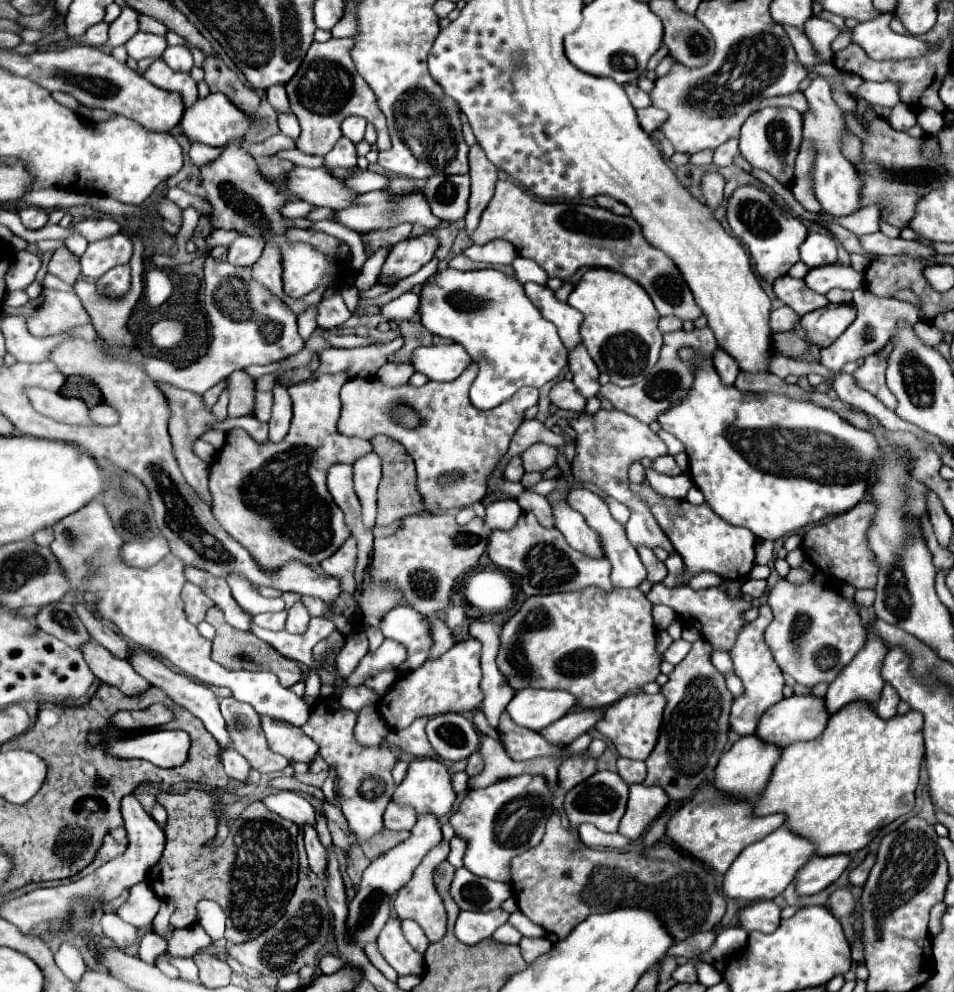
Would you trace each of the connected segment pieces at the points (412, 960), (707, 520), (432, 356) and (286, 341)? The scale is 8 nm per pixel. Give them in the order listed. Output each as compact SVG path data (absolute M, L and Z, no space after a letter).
M398 918L388 920L378 936L378 950L386 958L386 962L400 974L424 974L424 956L416 952L400 932Z
M630 484L630 486L638 496L642 496L648 502L658 526L664 530L674 550L684 560L684 572L676 586L688 584L690 578L700 572L714 572L724 580L736 580L750 574L750 570L754 568L754 558L756 558L754 556L756 536L748 532L748 528L730 526L708 504L694 506L688 500L662 498L648 484Z
M438 344L438 346L422 346L412 354L412 366L418 372L424 372L430 380L450 382L458 378L468 366L472 358L460 344Z
M206 260L204 308L212 324L212 344L209 345L206 356L202 356L188 368L176 368L172 362L142 356L138 348L128 352L128 358L134 364L142 364L142 368L152 380L164 380L182 390L204 394L208 388L224 380L234 370L248 368L254 364L272 364L276 360L282 360L284 356L290 356L292 352L298 352L304 340L300 338L296 328L296 314L292 314L292 310L278 296L268 292L268 288L256 284L256 280L252 280L250 270L252 268L248 266L234 266L228 260Z

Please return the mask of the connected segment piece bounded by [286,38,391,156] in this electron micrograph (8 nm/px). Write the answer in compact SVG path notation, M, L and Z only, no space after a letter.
M332 38L324 44L314 42L310 46L306 58L302 60L298 72L286 84L290 110L296 114L298 122L302 126L302 132L298 136L298 150L302 150L306 154L326 156L334 148L338 138L342 136L340 124L348 116L362 116L376 126L376 145L379 152L391 148L391 138L388 126L386 126L386 118L384 118L382 110L378 108L376 94L362 80L362 76L358 74L354 62L350 58L352 46L354 46L352 38L342 38L342 40Z

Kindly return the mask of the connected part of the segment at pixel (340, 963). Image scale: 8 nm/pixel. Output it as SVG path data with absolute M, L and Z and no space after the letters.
M326 954L326 956L322 956L320 958L320 970L322 970L322 974L334 974L336 970L342 970L344 966L346 966L346 962L342 960L342 958L338 958L338 956L332 956L332 954Z

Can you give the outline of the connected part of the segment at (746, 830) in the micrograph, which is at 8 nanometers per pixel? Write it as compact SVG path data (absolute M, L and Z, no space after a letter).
M702 784L700 788L696 788L690 800L674 810L672 818L666 824L666 836L688 856L706 864L716 874L724 874L746 846L766 838L770 832L780 828L782 822L784 814L756 818L752 816L750 802L734 802L720 792L714 792L710 784Z

